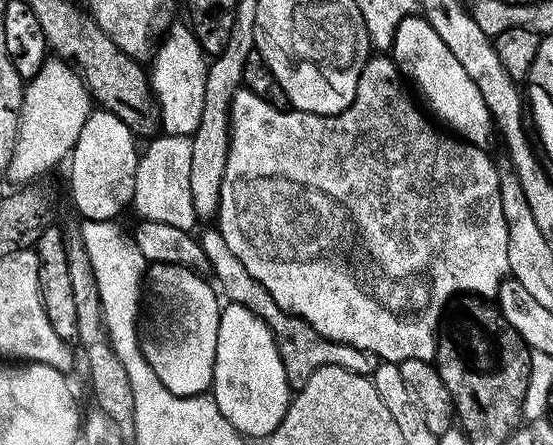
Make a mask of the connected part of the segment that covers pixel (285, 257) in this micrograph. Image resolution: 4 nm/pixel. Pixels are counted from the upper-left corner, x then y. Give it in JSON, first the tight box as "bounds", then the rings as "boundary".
{"bounds":[217,50,508,354],"boundary":[[[369,50],[356,94],[339,107],[329,111],[320,109],[313,116],[276,113],[268,107],[267,99],[248,87],[237,88],[231,95],[229,147],[217,211],[219,233],[228,249],[245,265],[250,276],[263,285],[280,308],[320,342],[370,349],[374,354],[378,351],[396,351],[396,347],[408,347],[408,343],[412,343],[412,335],[420,331],[420,315],[424,315],[428,291],[432,291],[432,287],[436,287],[436,283],[440,283],[448,271],[456,271],[460,263],[464,263],[468,271],[483,272],[486,267],[484,262],[499,247],[501,250],[505,246],[508,223],[488,146],[482,137],[470,137],[457,124],[449,123],[444,116],[440,116],[423,88],[418,73],[410,69],[409,64],[403,64],[392,50]]]}

